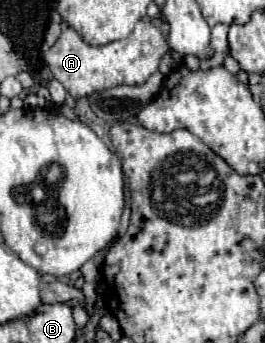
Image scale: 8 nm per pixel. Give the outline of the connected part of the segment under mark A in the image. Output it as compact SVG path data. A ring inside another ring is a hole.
M139 21L135 29L119 41L91 47L73 29L63 29L53 47L43 51L43 63L51 75L75 97L85 97L95 91L103 91L115 85L143 85L159 65L161 55L169 49L163 31L151 21Z

